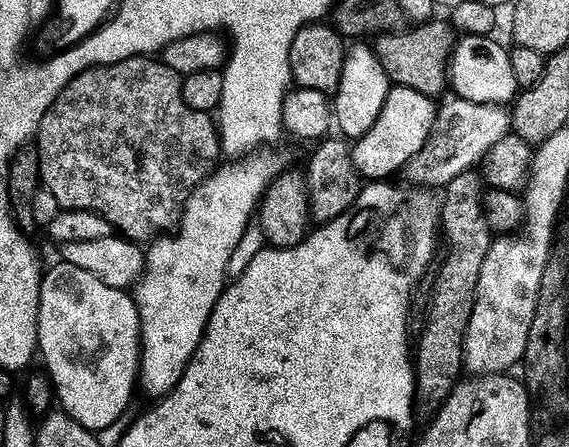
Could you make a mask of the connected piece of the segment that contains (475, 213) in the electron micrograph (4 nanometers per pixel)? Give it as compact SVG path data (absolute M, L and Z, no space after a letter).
M476 169L464 171L454 177L444 188L445 197L440 205L440 225L443 234L448 237L448 249L442 257L440 273L433 276L434 288L430 291L430 308L426 311L426 324L422 327L418 339L416 335L416 350L412 355L414 365L414 410L419 416L433 417L440 410L442 403L449 397L450 391L458 383L463 374L462 339L465 337L465 327L472 315L473 301L476 297L477 282L480 278L480 268L484 263L485 254L491 247L494 232L487 221L485 209L486 183L483 174Z

